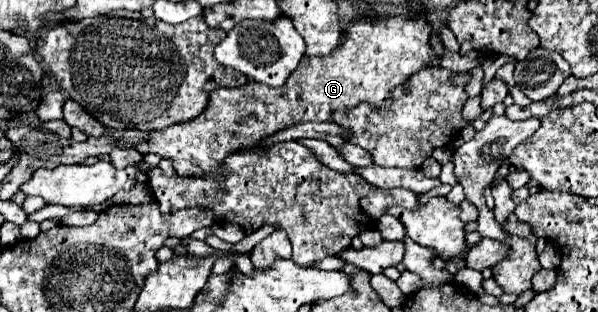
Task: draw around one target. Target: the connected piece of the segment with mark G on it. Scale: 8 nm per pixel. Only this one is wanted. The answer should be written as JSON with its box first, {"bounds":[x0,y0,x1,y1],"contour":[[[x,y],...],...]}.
{"bounds":[137,16,431,176],"contour":[[[403,16],[355,20],[345,42],[331,56],[305,56],[281,88],[269,88],[257,82],[247,82],[241,88],[217,88],[211,92],[203,114],[189,122],[151,132],[151,138],[141,142],[137,150],[173,160],[179,176],[205,176],[219,172],[225,158],[233,152],[259,148],[279,130],[299,122],[333,122],[333,112],[349,112],[361,102],[373,108],[385,108],[391,104],[391,92],[397,84],[421,68],[431,66],[429,34],[431,28],[427,22],[407,20]]]}

